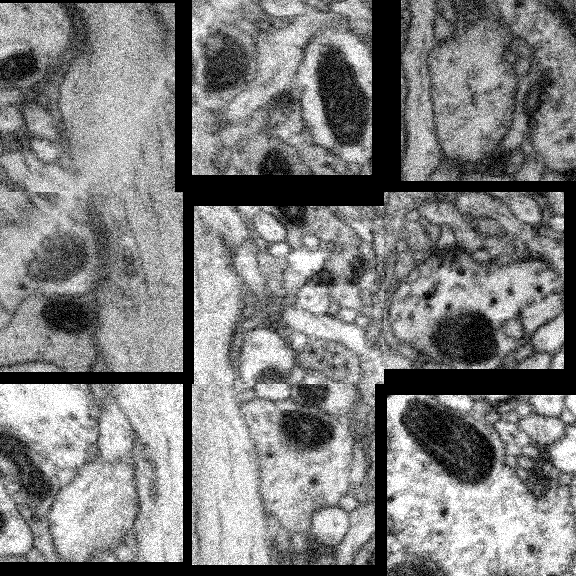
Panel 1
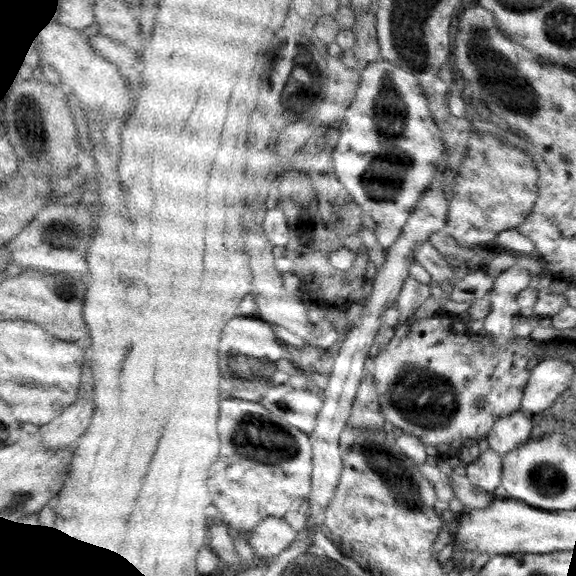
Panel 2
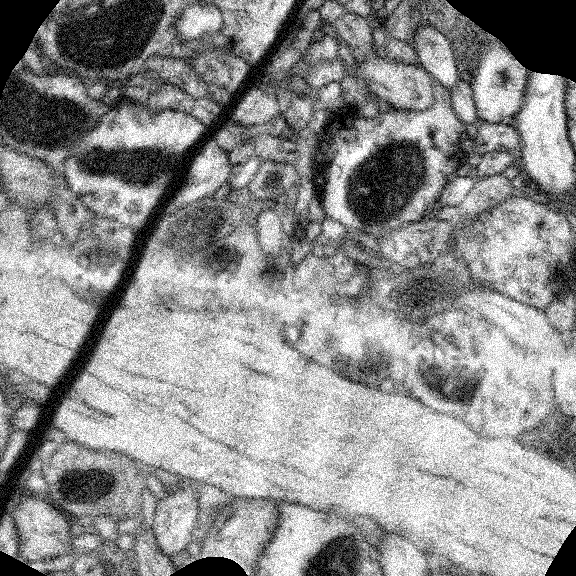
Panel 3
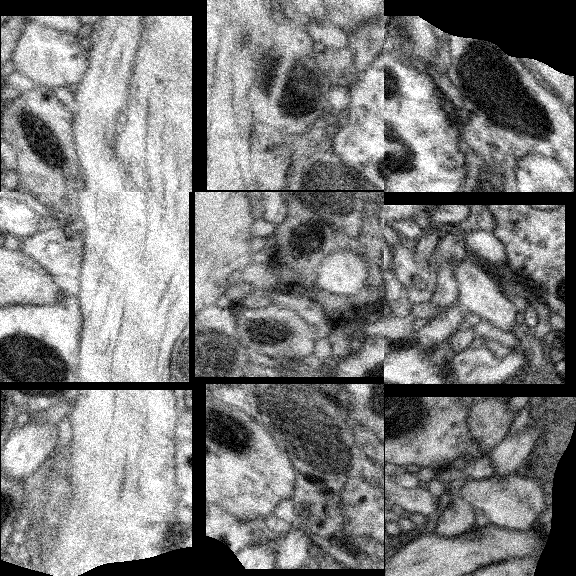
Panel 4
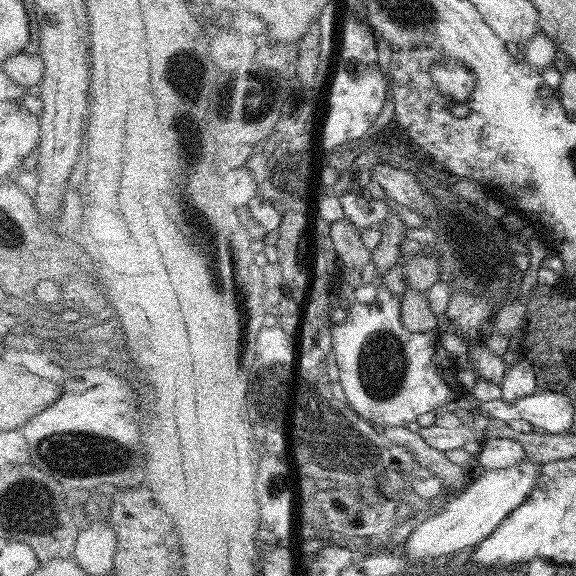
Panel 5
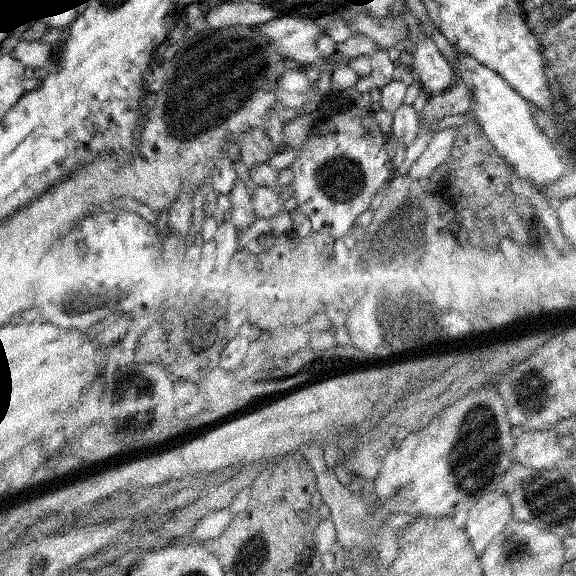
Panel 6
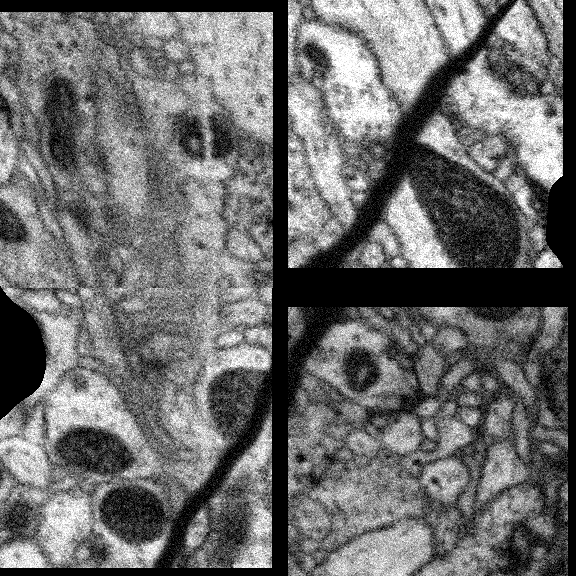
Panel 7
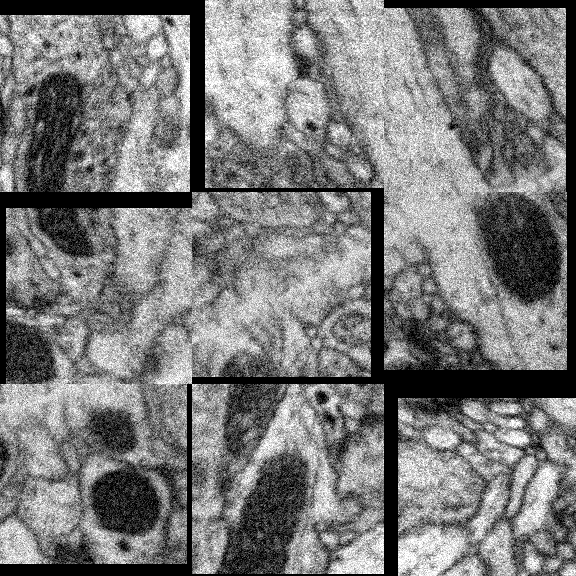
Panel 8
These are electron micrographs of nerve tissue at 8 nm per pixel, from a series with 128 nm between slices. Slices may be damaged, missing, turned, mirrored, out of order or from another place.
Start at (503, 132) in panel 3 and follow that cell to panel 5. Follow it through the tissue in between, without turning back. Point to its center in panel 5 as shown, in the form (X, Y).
(499, 453)

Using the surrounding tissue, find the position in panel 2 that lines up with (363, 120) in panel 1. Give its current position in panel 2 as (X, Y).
(404, 177)

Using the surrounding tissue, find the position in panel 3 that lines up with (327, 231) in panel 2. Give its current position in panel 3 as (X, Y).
(220, 233)

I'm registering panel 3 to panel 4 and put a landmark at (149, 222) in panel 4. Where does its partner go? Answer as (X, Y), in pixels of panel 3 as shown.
(189, 404)

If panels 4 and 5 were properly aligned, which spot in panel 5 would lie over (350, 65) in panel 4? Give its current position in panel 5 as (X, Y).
(303, 44)

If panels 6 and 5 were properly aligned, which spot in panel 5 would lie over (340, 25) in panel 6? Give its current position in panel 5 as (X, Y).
(514, 376)

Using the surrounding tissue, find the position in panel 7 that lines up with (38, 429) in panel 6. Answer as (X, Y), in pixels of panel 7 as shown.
(196, 33)

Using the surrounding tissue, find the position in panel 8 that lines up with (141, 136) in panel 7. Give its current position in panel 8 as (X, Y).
(125, 137)

